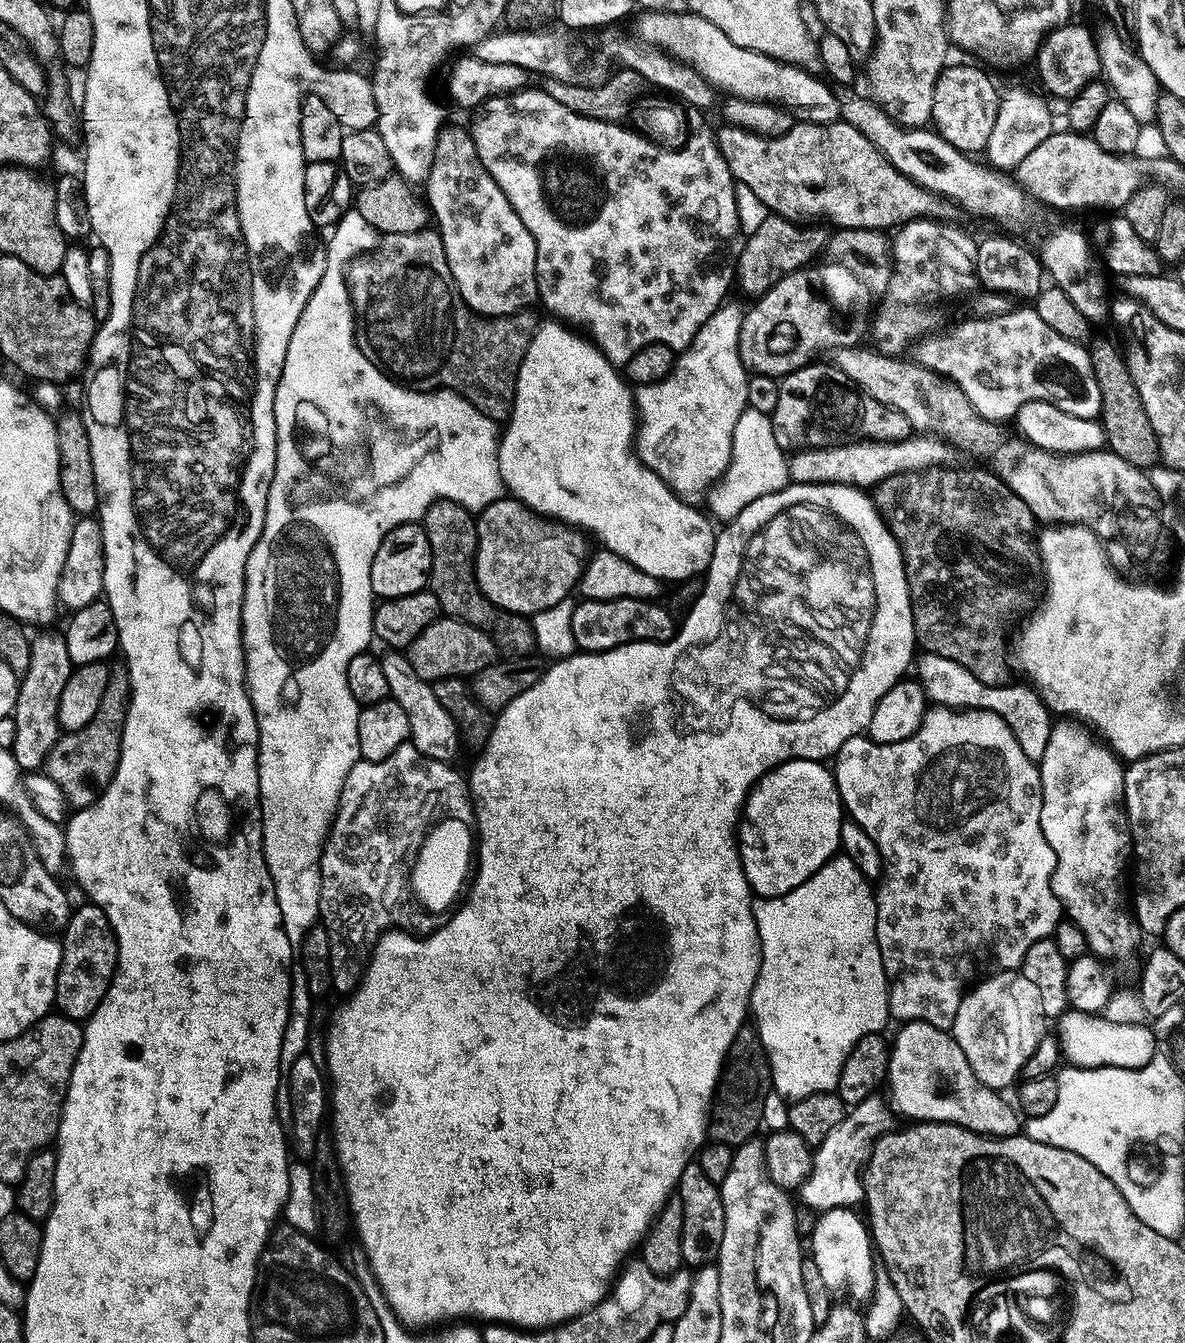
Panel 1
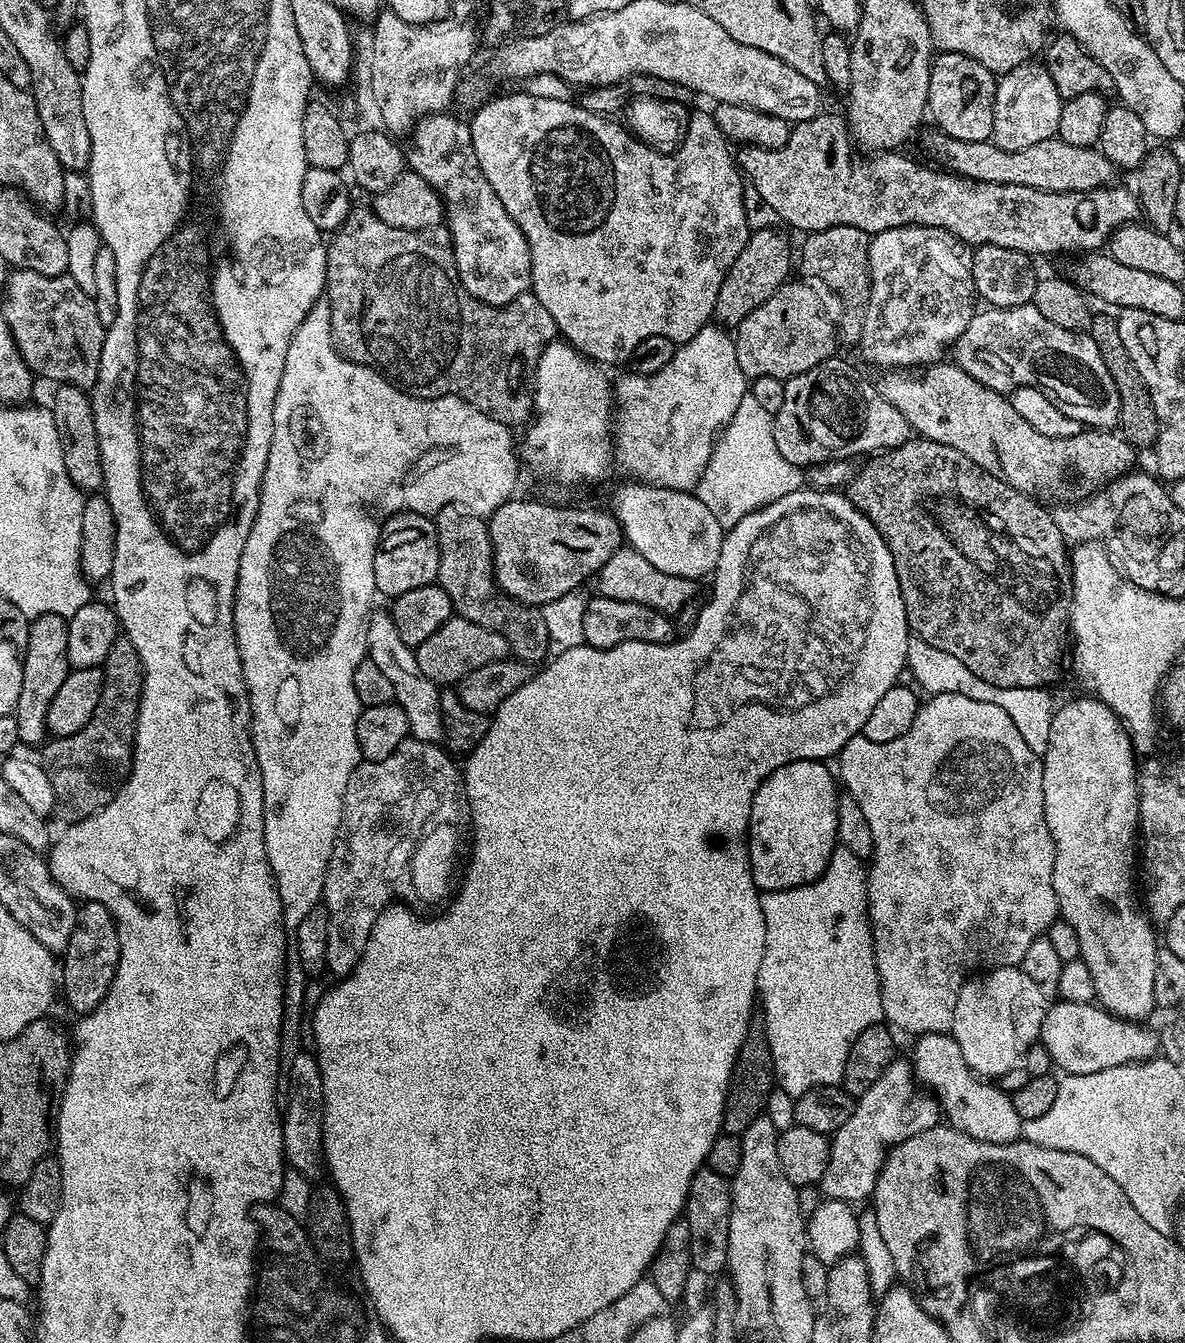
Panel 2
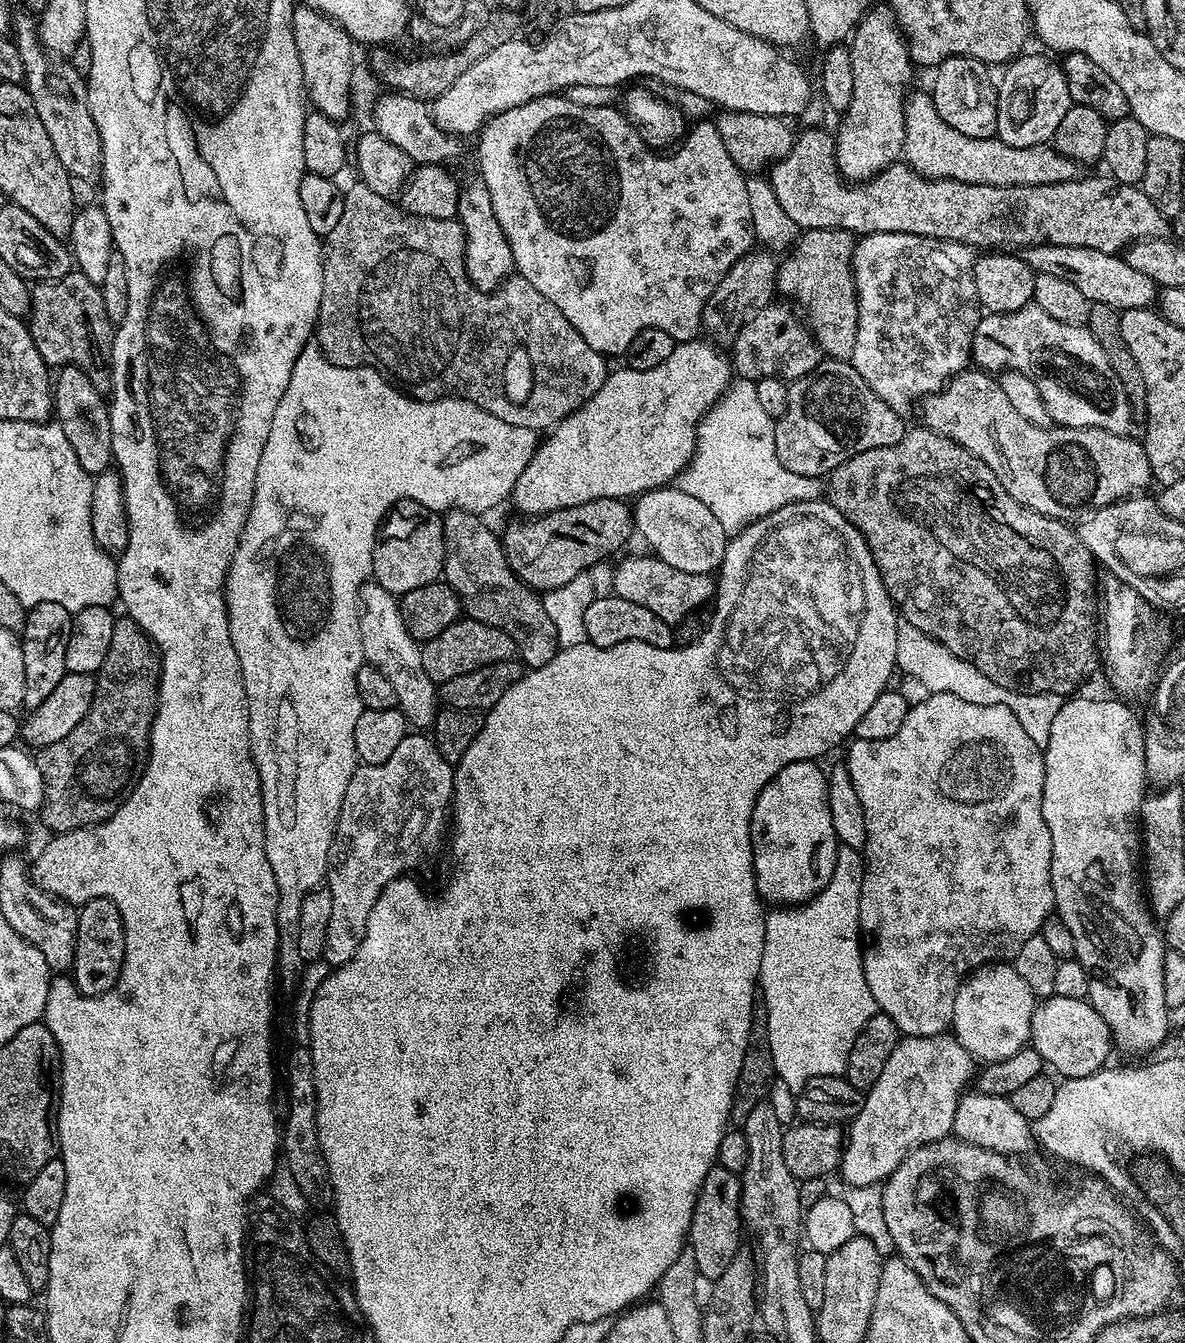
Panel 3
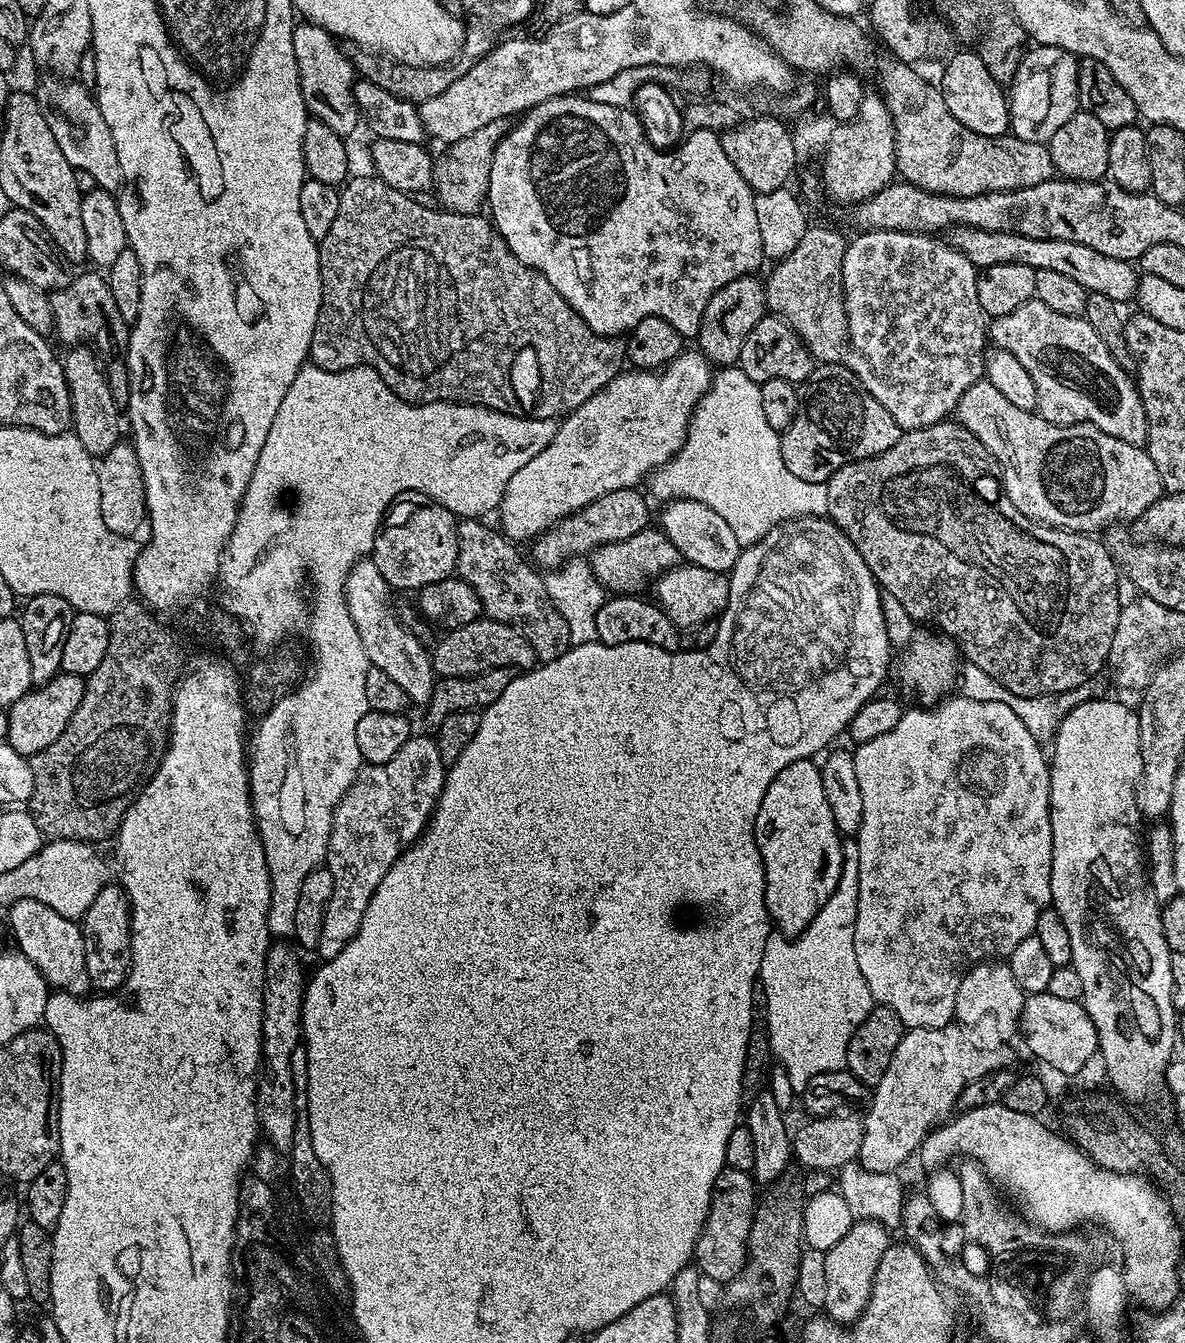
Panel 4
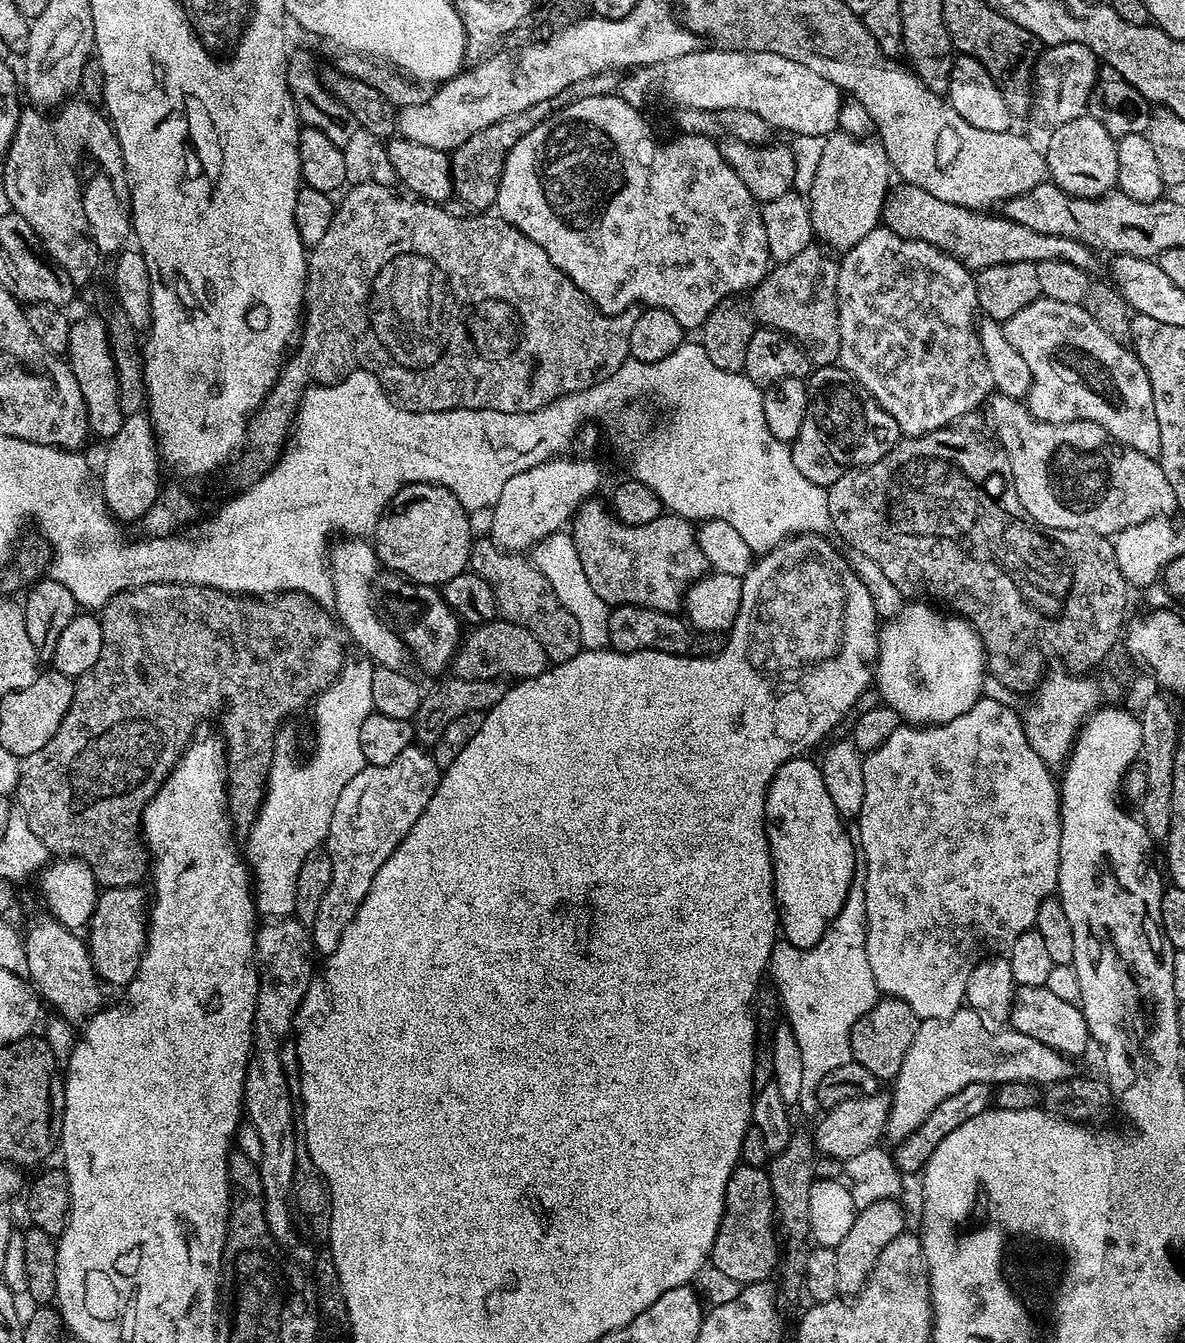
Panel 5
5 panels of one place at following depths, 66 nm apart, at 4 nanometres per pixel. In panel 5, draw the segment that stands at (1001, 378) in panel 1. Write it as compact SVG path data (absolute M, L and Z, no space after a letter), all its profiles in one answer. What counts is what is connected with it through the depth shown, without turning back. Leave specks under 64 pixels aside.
M1045 298L1030 302L1014 318L1003 321L1006 342L1022 354L1022 362L1030 366L1032 389L1026 403L1035 420L1046 424L1065 424L1075 420L1089 420L1102 426L1119 444L1155 457L1160 450L1158 442L1158 418L1154 418L1154 400L1149 379L1142 362L1127 343L1110 338L1081 304L1058 302Z

